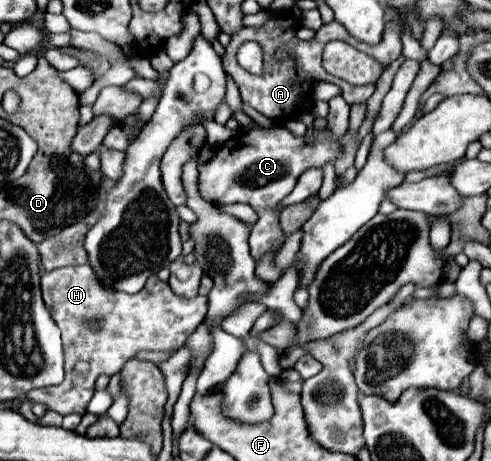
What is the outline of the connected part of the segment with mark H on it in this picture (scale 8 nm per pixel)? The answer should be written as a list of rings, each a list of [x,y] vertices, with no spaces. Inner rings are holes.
[[[90,265],[62,267],[44,273],[42,297],[52,319],[62,331],[66,377],[60,385],[30,391],[26,399],[48,401],[48,409],[60,415],[84,415],[86,405],[94,395],[94,383],[100,375],[112,377],[120,373],[122,365],[140,351],[178,351],[206,317],[206,297],[180,299],[172,293],[170,285],[160,281],[156,275],[152,275],[136,295],[110,291],[100,285]],[[88,319],[98,319],[100,327],[86,327],[82,321]]]

